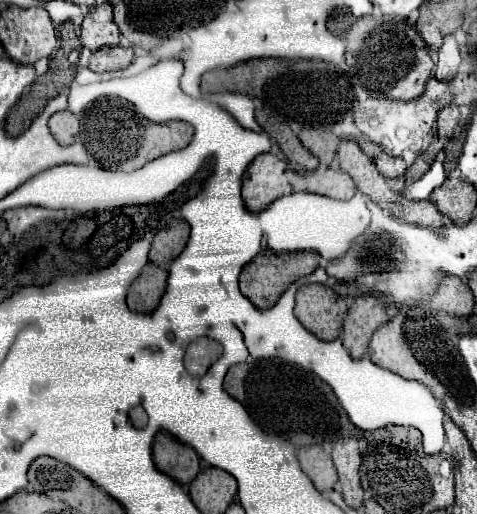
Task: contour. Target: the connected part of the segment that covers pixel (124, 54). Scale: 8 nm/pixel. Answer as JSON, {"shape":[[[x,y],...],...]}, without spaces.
{"shape":[[[103,47],[94,52],[90,57],[89,68],[95,72],[122,70],[134,60],[131,48]]]}

